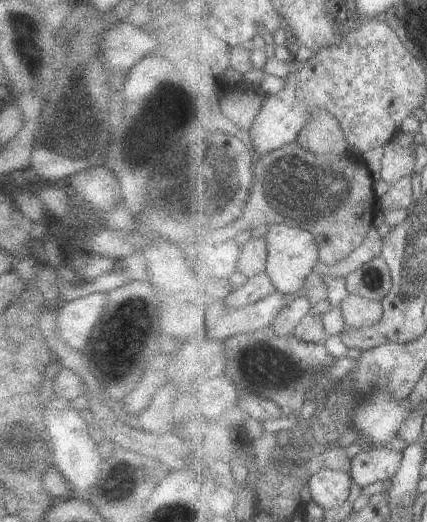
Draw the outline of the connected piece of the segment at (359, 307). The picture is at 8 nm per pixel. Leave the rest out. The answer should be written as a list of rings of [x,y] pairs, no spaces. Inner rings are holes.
[[[350,294],[342,303],[344,324],[351,328],[363,329],[377,324],[384,314],[383,301],[369,300]]]

